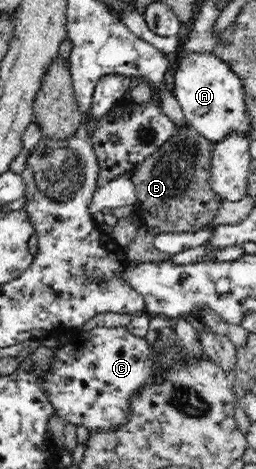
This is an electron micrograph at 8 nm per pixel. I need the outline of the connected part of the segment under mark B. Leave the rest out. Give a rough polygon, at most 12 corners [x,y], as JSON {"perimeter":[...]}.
{"perimeter":[[190,123],[133,170],[156,235],[215,227],[213,143]]}

